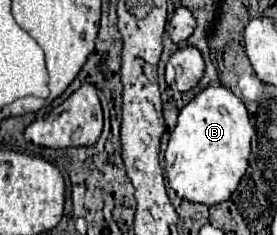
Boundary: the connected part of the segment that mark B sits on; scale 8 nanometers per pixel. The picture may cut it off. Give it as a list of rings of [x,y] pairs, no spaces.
[[[206,86],[180,110],[178,124],[170,134],[164,156],[170,186],[188,202],[212,206],[228,200],[246,174],[252,134],[244,102],[226,86]]]

